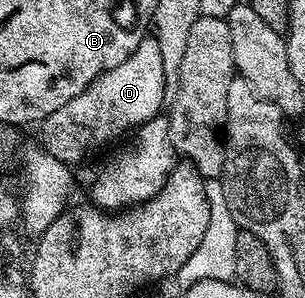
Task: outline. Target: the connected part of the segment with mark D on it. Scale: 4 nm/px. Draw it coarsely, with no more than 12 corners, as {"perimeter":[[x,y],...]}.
{"perimeter":[[158,38],[42,120],[41,148],[75,163],[159,116]]}

